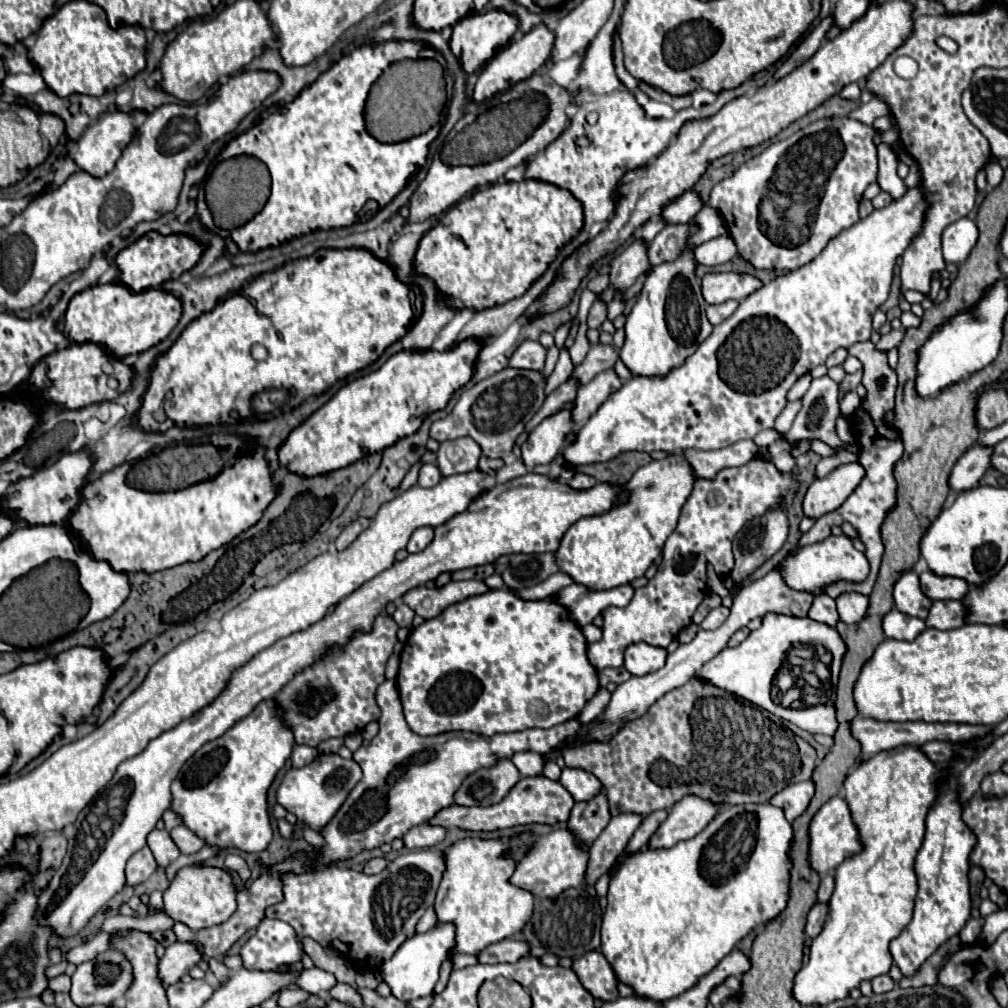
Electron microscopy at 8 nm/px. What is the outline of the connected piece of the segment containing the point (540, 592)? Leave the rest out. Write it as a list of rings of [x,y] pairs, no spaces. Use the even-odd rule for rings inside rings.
[[[556,572],[552,574],[548,580],[544,580],[542,584],[536,584],[532,588],[522,588],[522,590],[516,590],[514,594],[522,600],[542,600],[542,598],[548,598],[552,594],[556,594],[558,590],[562,590],[564,586],[570,586],[572,580],[570,576],[566,576],[564,572]]]

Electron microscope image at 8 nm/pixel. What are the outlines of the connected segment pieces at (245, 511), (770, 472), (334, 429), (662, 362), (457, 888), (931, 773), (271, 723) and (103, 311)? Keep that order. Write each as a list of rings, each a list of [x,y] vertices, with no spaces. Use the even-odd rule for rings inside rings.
[[[260,448],[252,456],[244,456],[244,452],[234,450],[238,458],[228,474],[222,472],[214,480],[170,494],[130,488],[126,474],[132,462],[124,462],[100,480],[86,484],[82,502],[68,518],[68,524],[84,538],[94,558],[108,562],[116,572],[158,572],[184,562],[198,562],[210,550],[228,544],[240,532],[254,526],[280,492],[280,484],[274,484],[270,478],[264,450]]]
[[[754,458],[752,462],[740,466],[740,468],[726,468],[720,470],[714,480],[698,480],[694,484],[694,490],[686,504],[682,506],[676,530],[668,536],[664,552],[662,552],[662,562],[658,566],[656,576],[644,586],[638,588],[632,602],[624,608],[604,608],[602,610],[602,640],[596,644],[588,646],[588,660],[596,670],[604,668],[618,668],[622,666],[624,660],[624,650],[634,644],[634,642],[646,642],[650,646],[660,646],[666,648],[686,626],[690,626],[692,616],[702,602],[702,598],[708,592],[706,586],[706,562],[710,562],[720,578],[730,574],[734,568],[734,554],[732,554],[732,540],[736,532],[754,516],[764,514],[768,508],[772,508],[778,500],[788,498],[794,494],[798,488],[798,482],[794,480],[792,474],[780,474],[772,462],[766,462],[762,458]]]
[[[468,338],[460,344],[446,348],[444,352],[436,352],[432,348],[428,348],[426,352],[396,352],[376,372],[356,378],[354,382],[340,388],[330,402],[318,408],[302,426],[298,426],[278,450],[280,464],[288,466],[290,472],[298,472],[302,476],[318,476],[344,468],[354,460],[360,460],[362,456],[382,452],[384,448],[396,444],[400,438],[414,434],[428,414],[442,410],[448,404],[450,396],[458,388],[468,384],[468,380],[474,374],[480,350],[482,344],[474,338]]]
[[[702,206],[690,224],[696,226],[696,232],[688,236],[684,252],[674,262],[650,266],[640,296],[632,312],[626,316],[626,342],[620,350],[620,358],[634,376],[666,376],[672,368],[680,366],[686,356],[694,354],[698,344],[704,342],[712,332],[712,326],[706,318],[708,304],[702,298],[700,278],[696,276],[698,262],[694,258],[694,248],[702,242],[724,236],[726,224],[710,206]]]
[[[524,834],[508,844],[500,840],[464,838],[446,850],[446,872],[438,888],[434,910],[438,924],[450,922],[456,928],[456,944],[450,954],[480,954],[486,946],[522,932],[532,916],[534,896],[512,886],[508,880],[516,866],[514,856],[520,848],[526,850],[528,838],[530,834]],[[502,852],[508,852],[508,858],[504,858]]]
[[[900,746],[894,750],[880,752],[866,762],[858,762],[846,782],[844,782],[844,800],[850,806],[852,820],[858,828],[862,850],[850,858],[846,858],[834,872],[834,892],[828,902],[828,918],[824,922],[822,932],[810,944],[810,960],[804,964],[796,978],[792,996],[802,1006],[818,1004],[828,1006],[834,1000],[842,1000],[850,996],[850,990],[860,988],[862,980],[872,980],[876,976],[888,974],[892,968],[892,954],[890,954],[890,940],[902,932],[902,928],[910,922],[914,910],[914,896],[916,896],[916,874],[914,874],[914,860],[922,846],[924,838],[924,820],[930,806],[936,800],[936,780],[948,776],[950,770],[942,770],[932,764],[920,748],[914,746]]]
[[[274,700],[260,702],[246,718],[238,720],[232,728],[228,728],[220,738],[206,742],[186,764],[180,768],[178,776],[172,782],[172,804],[170,810],[182,818],[182,824],[192,830],[198,838],[204,840],[206,846],[216,846],[218,850],[238,848],[242,852],[262,852],[268,848],[272,840],[272,824],[268,816],[268,788],[272,786],[278,770],[290,758],[294,736],[276,718],[280,710]]]
[[[120,282],[94,284],[70,300],[64,318],[64,336],[72,342],[102,344],[110,354],[124,358],[162,342],[174,330],[180,316],[180,298],[166,290],[148,288],[144,292],[132,292]]]

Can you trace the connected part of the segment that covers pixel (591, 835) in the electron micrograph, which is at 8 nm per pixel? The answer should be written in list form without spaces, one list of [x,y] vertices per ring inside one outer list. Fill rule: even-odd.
[[[600,792],[590,802],[576,802],[566,822],[566,828],[574,834],[576,848],[590,848],[590,844],[598,838],[598,834],[610,822],[606,792]]]

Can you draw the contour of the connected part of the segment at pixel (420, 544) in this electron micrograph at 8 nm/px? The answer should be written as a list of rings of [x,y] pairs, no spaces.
[[[430,526],[416,528],[416,530],[412,532],[412,536],[410,536],[410,542],[408,542],[406,550],[408,550],[410,554],[414,554],[414,552],[422,552],[422,550],[430,544],[432,538],[434,538],[434,528],[430,528]]]

